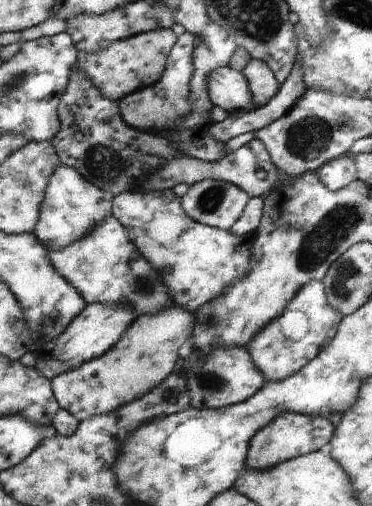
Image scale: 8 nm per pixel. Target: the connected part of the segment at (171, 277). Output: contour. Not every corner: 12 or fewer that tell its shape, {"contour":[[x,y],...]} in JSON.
{"contour":[[171,190],[112,215],[193,314],[249,267],[255,234],[193,220]]}

